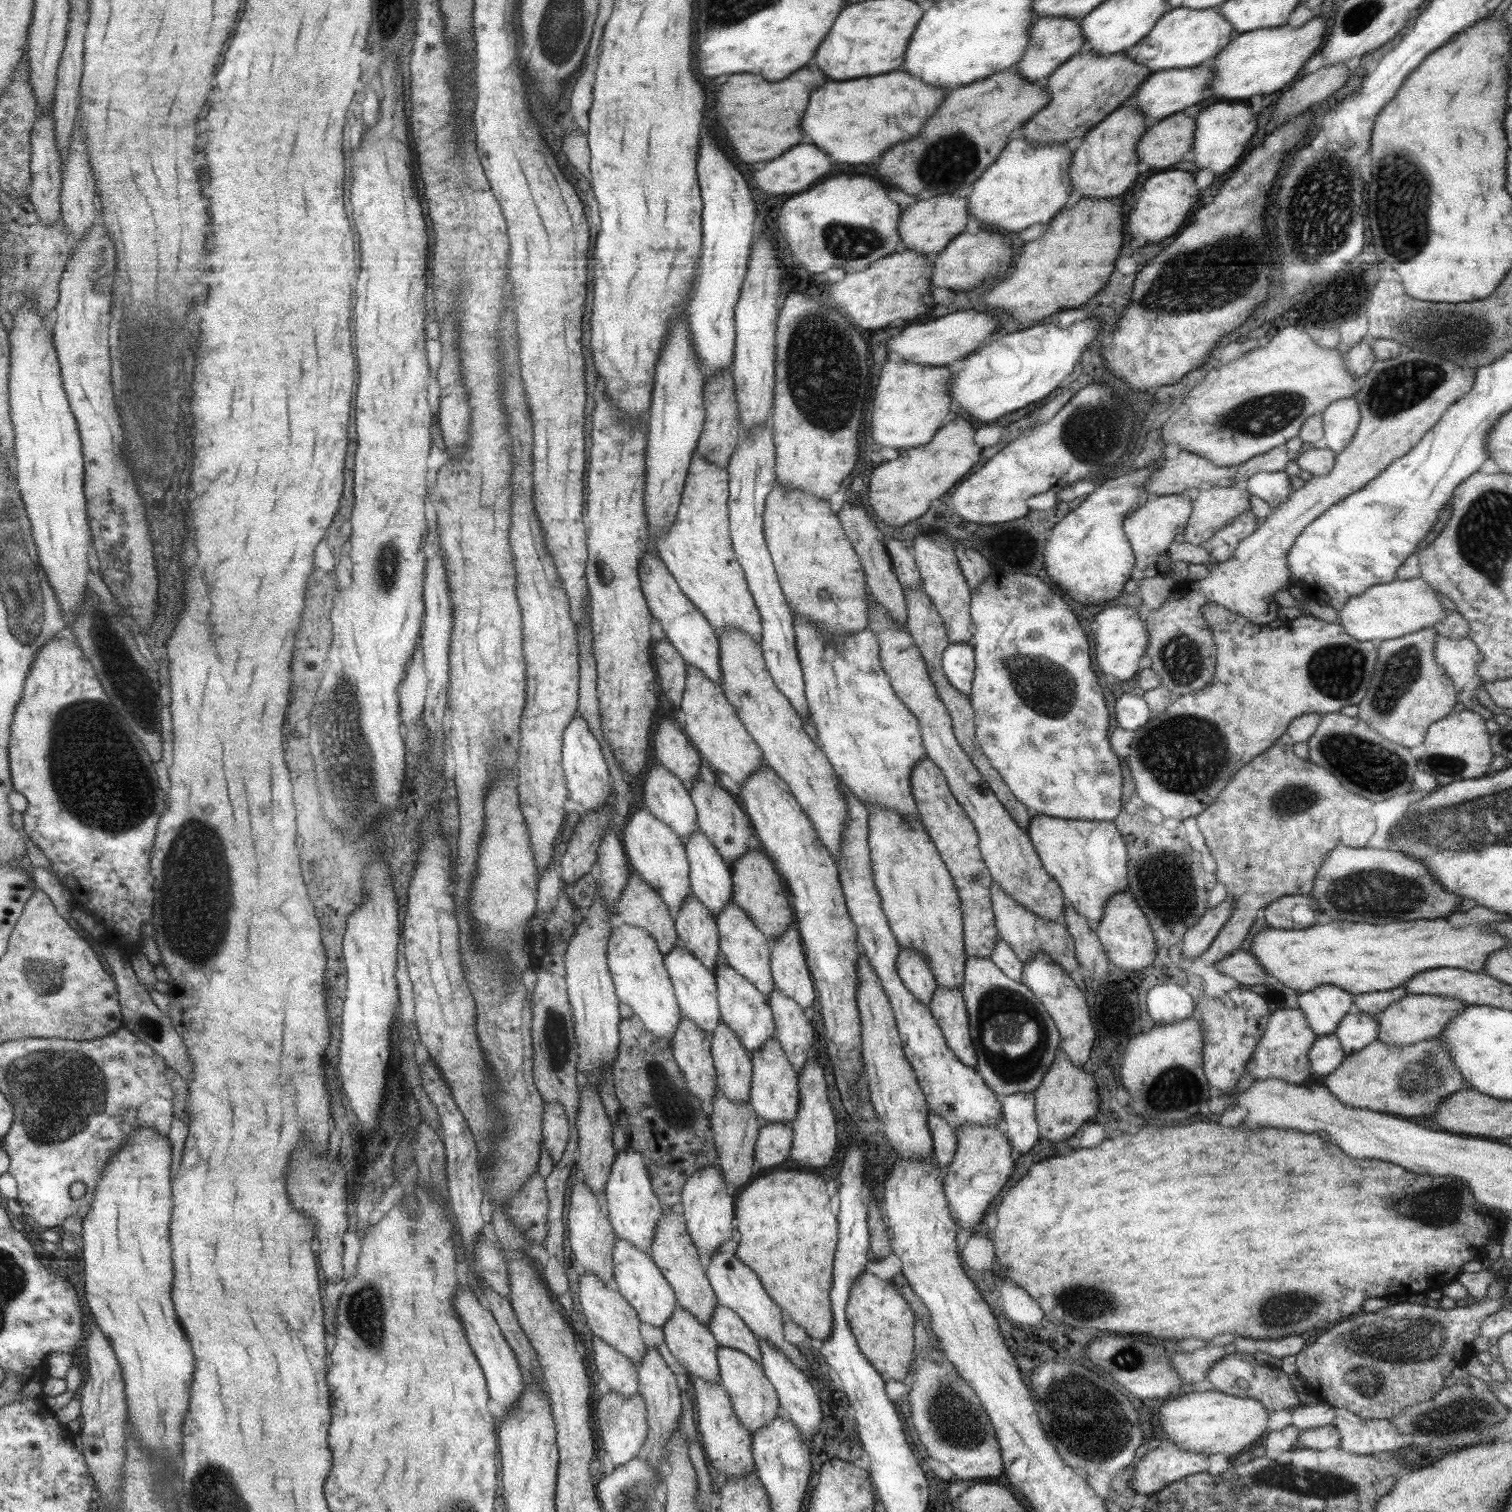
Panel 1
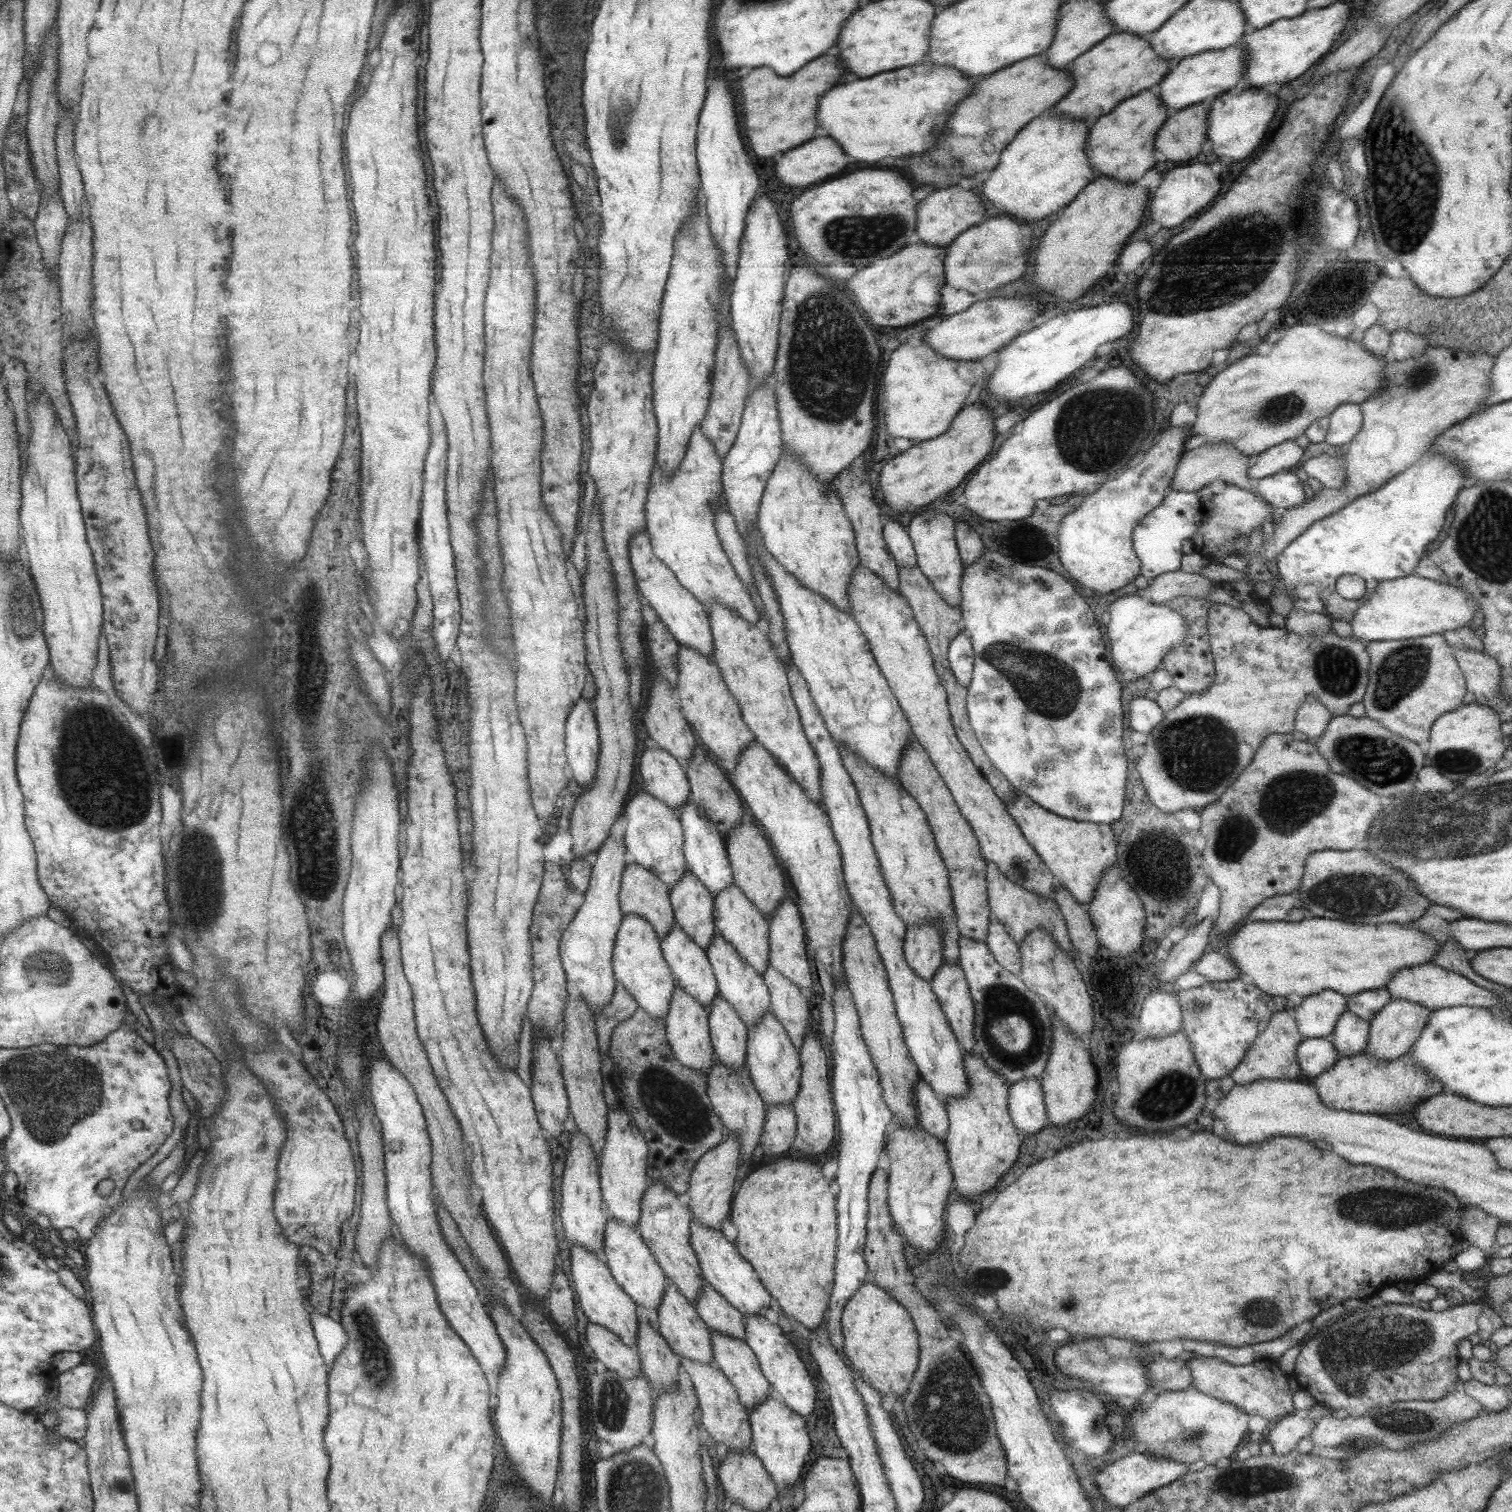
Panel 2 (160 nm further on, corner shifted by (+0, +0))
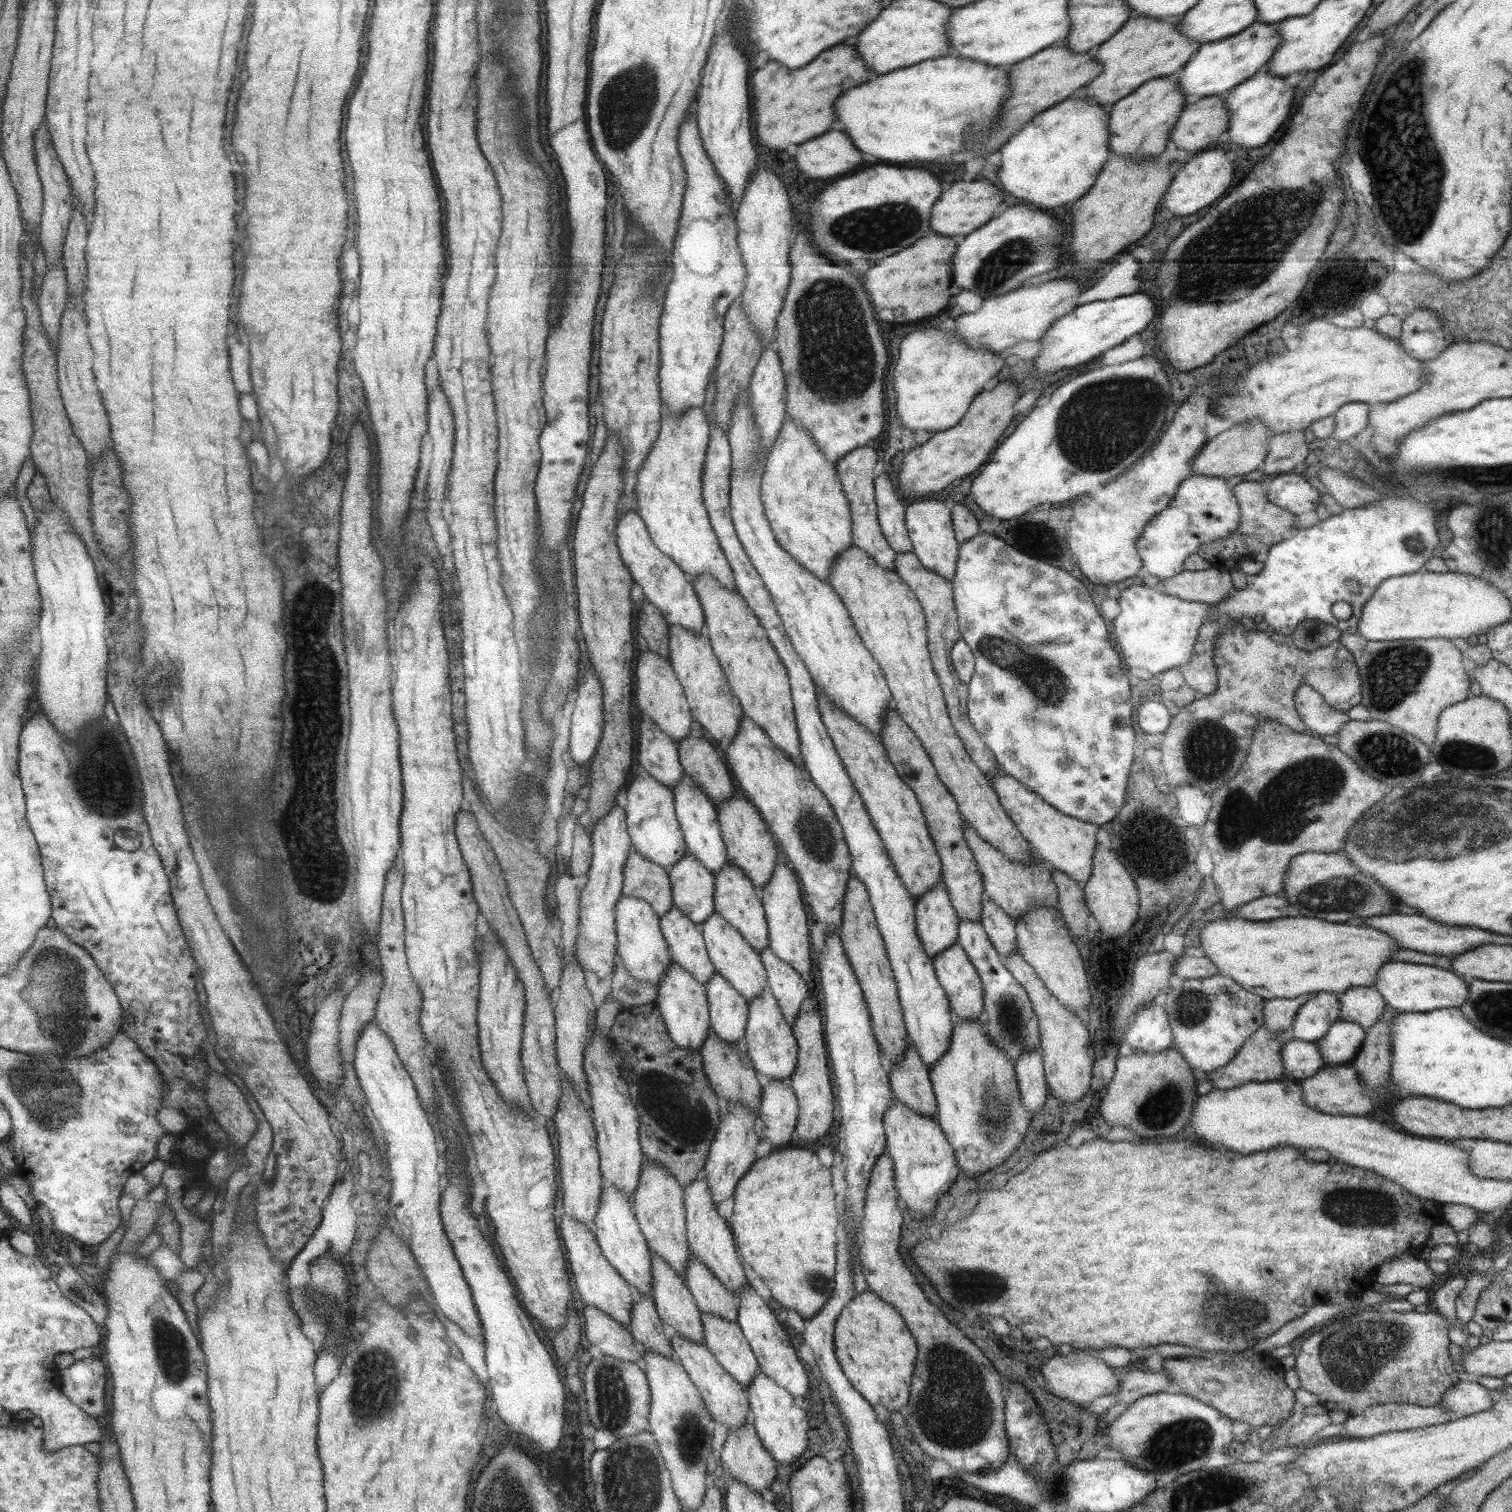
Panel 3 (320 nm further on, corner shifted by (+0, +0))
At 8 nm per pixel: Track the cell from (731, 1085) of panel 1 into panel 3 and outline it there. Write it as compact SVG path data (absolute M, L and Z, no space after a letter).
M717 971L705 987L711 1030L726 1043L742 1043L748 1002Z

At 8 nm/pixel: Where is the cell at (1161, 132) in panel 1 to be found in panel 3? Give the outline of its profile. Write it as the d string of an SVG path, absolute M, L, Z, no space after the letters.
M1217 95L1195 98L1183 106L1170 140L1180 149L1202 151L1217 140L1229 126L1225 102Z

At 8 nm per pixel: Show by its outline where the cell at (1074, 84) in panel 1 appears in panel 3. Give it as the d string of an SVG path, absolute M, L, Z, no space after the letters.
M1132 14L1113 36L1094 49L1092 57L1102 64L1102 69L1086 84L1079 97L1087 97L1099 106L1112 106L1146 80L1180 74L1200 42L1188 39L1180 31L1179 19L1181 17L1156 19Z

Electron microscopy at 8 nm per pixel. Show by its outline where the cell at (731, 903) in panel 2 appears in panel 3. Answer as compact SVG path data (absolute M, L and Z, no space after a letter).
M729 860L714 873L713 902L714 913L736 928L758 953L768 946L768 927L757 888L753 886L749 877Z

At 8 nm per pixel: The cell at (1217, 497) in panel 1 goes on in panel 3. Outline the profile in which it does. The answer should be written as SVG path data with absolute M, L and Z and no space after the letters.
M1245 480L1232 488L1240 508L1240 523L1237 530L1227 538L1212 540L1201 545L1196 552L1203 560L1217 570L1225 571L1236 568L1245 560L1262 560L1268 547L1282 540L1283 534L1295 524L1295 515L1284 508L1275 506L1266 495L1266 489L1259 481Z

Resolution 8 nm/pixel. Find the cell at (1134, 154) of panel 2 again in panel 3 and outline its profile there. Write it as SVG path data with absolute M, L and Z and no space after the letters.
M1177 75L1146 80L1141 86L1121 97L1108 111L1108 145L1111 153L1127 160L1157 158L1170 140L1172 126L1190 99L1179 86Z

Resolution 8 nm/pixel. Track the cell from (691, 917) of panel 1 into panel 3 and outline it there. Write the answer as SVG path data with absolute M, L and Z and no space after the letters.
M686 851L667 874L674 906L701 925L714 913L714 873Z

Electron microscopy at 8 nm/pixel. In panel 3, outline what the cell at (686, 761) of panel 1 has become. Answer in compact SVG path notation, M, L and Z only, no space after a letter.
M649 649L639 651L632 674L636 676L634 697L640 712L648 716L675 742L684 739L689 734L689 724L692 720L691 711L670 662Z

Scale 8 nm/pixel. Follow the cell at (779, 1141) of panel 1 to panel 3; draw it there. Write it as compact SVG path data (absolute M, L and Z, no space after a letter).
M769 1080L761 1086L758 1117L763 1122L762 1134L775 1146L789 1140L797 1124L798 1104L787 1082Z

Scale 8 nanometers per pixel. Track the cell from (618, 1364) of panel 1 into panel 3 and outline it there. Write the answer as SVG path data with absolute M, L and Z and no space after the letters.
M583 1305L586 1339L590 1345L597 1346L606 1355L616 1359L636 1362L642 1357L643 1351L633 1337L612 1316L606 1315L601 1309L591 1305Z

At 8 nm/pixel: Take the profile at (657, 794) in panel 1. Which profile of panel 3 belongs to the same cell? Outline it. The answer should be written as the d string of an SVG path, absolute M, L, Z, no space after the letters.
M639 720L637 726L637 762L659 784L673 788L684 776L678 761L678 748L653 721Z

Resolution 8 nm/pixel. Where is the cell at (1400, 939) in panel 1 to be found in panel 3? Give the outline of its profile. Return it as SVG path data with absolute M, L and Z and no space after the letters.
M1217 918L1207 922L1199 932L1199 946L1205 957L1215 964L1219 975L1229 977L1241 988L1264 999L1293 998L1305 993L1344 991L1351 987L1371 987L1377 969L1388 961L1388 956L1397 948L1383 932L1331 924L1315 918L1277 918L1267 922L1249 922L1243 918Z

